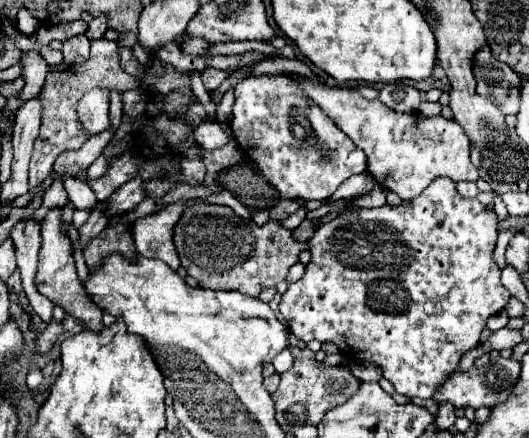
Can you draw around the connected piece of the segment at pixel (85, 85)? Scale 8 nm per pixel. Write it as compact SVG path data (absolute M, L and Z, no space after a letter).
M98 39L92 41L90 49L90 59L82 65L72 65L66 71L50 71L46 75L46 83L40 91L40 101L42 101L42 125L38 139L34 143L32 151L32 161L30 161L30 191L38 189L40 183L46 179L46 175L52 171L54 159L68 151L68 149L80 149L82 143L86 141L82 123L78 121L76 115L76 103L78 99L90 91L90 87L106 87L106 89L116 89L116 91L128 91L128 89L138 89L138 79L124 73L120 67L120 53L116 41L106 41Z

